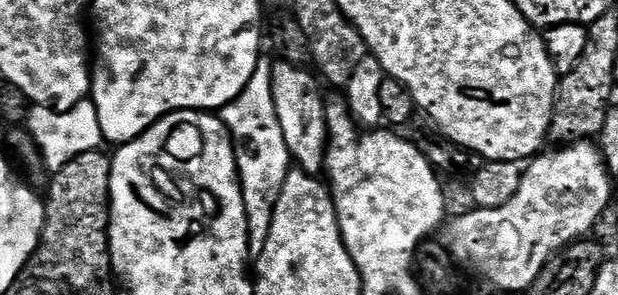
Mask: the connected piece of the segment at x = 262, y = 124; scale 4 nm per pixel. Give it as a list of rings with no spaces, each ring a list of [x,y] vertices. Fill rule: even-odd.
[[[265,60],[258,61],[247,88],[243,88],[243,92],[239,92],[239,96],[219,112],[219,117],[229,129],[229,137],[233,140],[237,173],[241,179],[241,195],[245,201],[249,225],[249,252],[253,256],[263,252],[267,232],[271,232],[273,209],[279,200],[283,180],[287,180],[291,169],[291,157],[272,99],[271,76],[272,65],[265,63]]]

